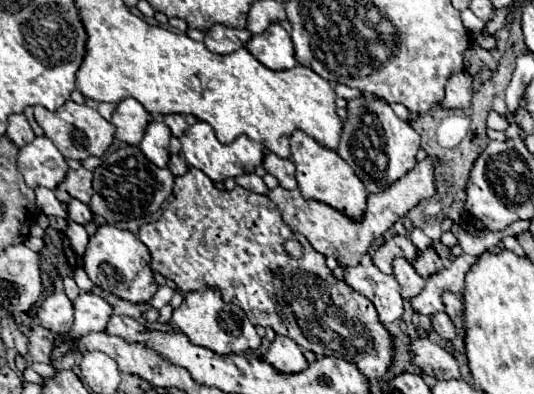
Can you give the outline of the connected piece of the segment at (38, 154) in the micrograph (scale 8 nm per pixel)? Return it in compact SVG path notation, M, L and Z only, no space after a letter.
M42 135L32 143L20 147L18 171L30 189L36 189L40 185L54 189L66 177L68 165L54 143Z

